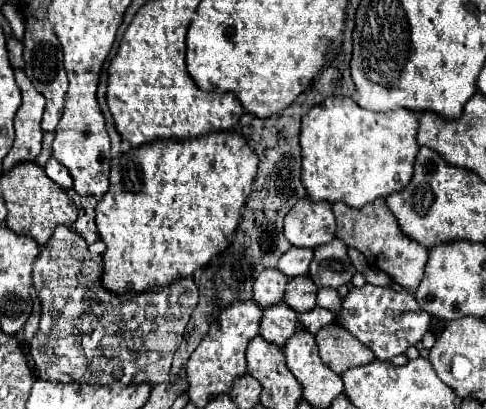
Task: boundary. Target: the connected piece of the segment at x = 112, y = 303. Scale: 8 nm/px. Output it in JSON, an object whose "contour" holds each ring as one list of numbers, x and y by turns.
{"contour":[[57,227,51,241,41,249,33,267,33,285,41,299,41,323,31,341,31,357,41,379,53,383,161,383,169,379,169,367,175,351,155,351,155,313,157,289,141,295,115,295,101,285,103,257,87,249,87,243,69,227]]}

